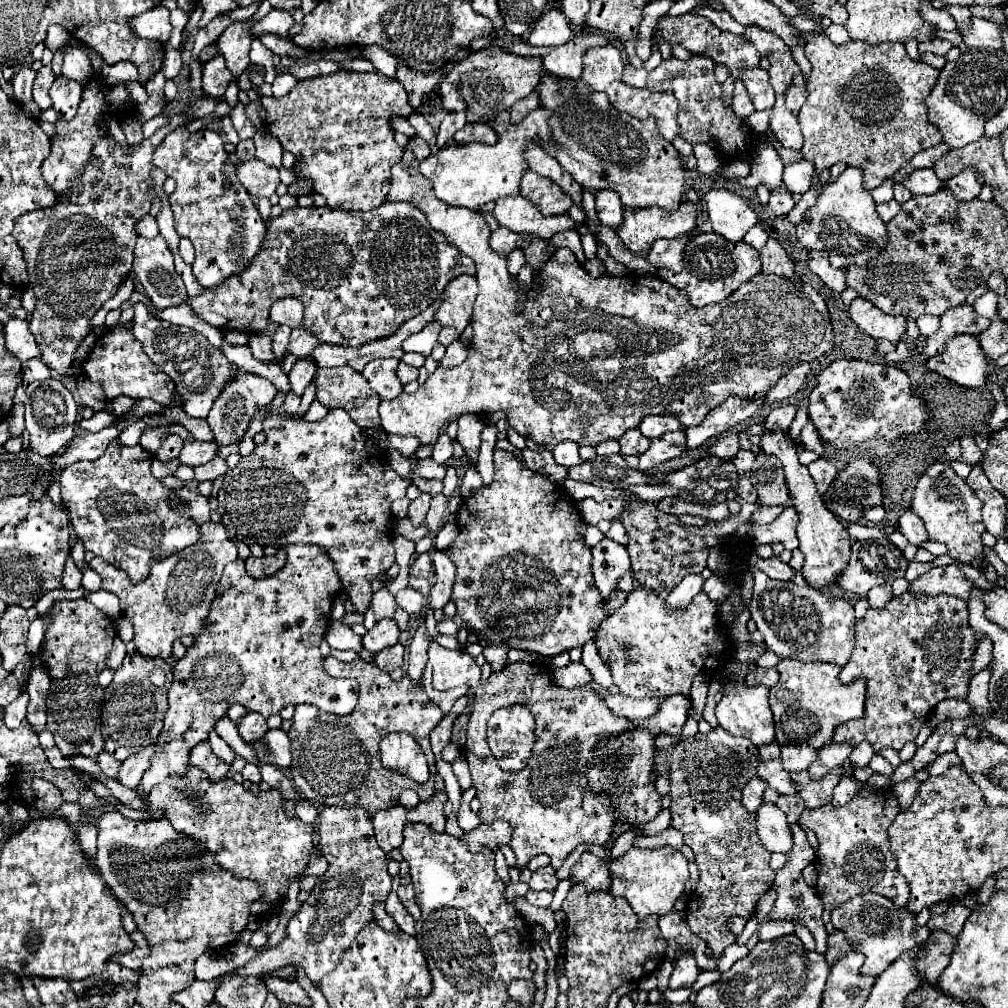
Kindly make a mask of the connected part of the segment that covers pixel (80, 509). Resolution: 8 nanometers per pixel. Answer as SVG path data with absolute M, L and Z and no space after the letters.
M113 440L95 462L77 462L61 472L61 502L85 550L119 564L133 582L145 580L153 556L171 556L197 542L199 526L169 508L169 490L151 474L151 452Z

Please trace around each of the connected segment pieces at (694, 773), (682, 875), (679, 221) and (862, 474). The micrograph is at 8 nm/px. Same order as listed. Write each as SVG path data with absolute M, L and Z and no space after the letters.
M715 728L707 734L695 734L691 738L683 738L675 744L671 754L671 826L681 830L685 836L685 844L695 852L695 862L699 866L699 886L693 892L693 900L685 910L687 926L693 934L705 940L707 948L713 952L713 958L721 958L723 950L735 944L735 934L729 932L727 920L731 916L749 918L755 912L755 904L765 894L775 880L775 872L769 866L771 852L761 844L757 836L757 814L749 812L741 804L743 786L757 774L759 754L753 744L745 738L733 738L723 728Z
M663 846L655 850L631 848L625 856L611 860L607 864L607 870L611 874L609 894L625 898L631 904L637 918L641 920L645 920L651 914L657 914L657 916L669 914L673 910L675 900L683 894L685 882L689 878L685 856L671 846Z
M683 202L679 210L669 212L661 208L625 208L623 224L615 230L621 242L633 252L647 252L657 238L677 238L697 226L697 208Z
M861 456L847 464L847 468L835 478L829 492L823 496L829 510L839 520L857 522L867 506L879 506L883 492L879 484L879 470L869 456Z

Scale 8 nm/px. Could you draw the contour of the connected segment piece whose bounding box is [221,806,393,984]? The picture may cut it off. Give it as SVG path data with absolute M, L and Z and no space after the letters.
M329 806L321 810L317 818L317 844L321 848L321 854L327 858L329 868L323 876L317 878L317 884L311 890L309 898L289 920L281 944L269 952L257 954L257 958L249 960L243 968L221 974L221 978L261 978L263 974L275 972L283 966L297 964L305 970L309 980L317 984L321 976L331 972L341 962L341 956L361 932L361 928L373 920L371 906L387 898L393 880L387 872L387 854L375 840L371 816L363 808Z

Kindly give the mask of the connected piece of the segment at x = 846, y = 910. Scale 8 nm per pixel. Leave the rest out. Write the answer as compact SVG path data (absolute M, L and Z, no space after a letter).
M861 894L839 908L833 910L833 926L835 930L841 930L847 938L847 942L853 946L853 950L865 954L865 964L861 966L863 976L877 978L889 964L893 964L903 952L913 950L915 946L923 944L929 938L927 926L915 924L915 914L907 910L895 910L893 902L889 902L881 894Z

